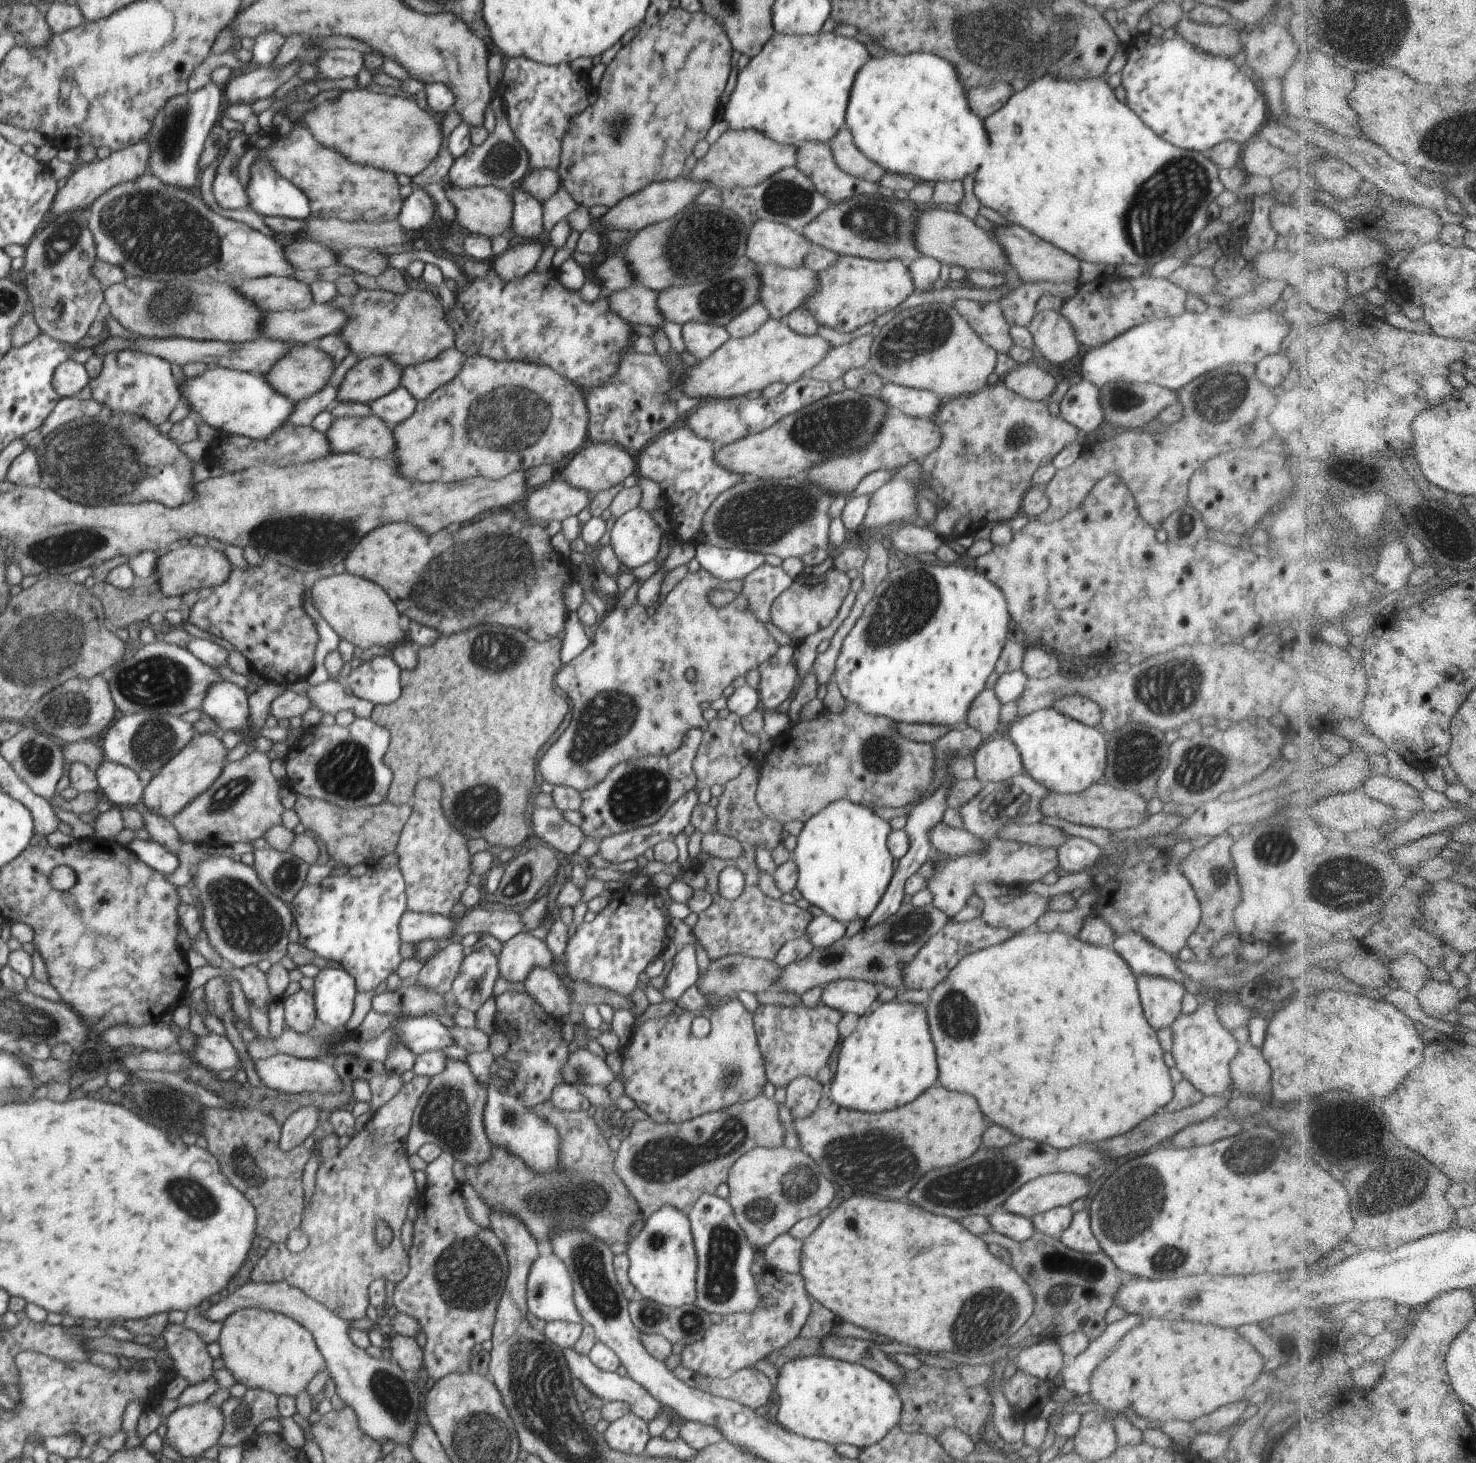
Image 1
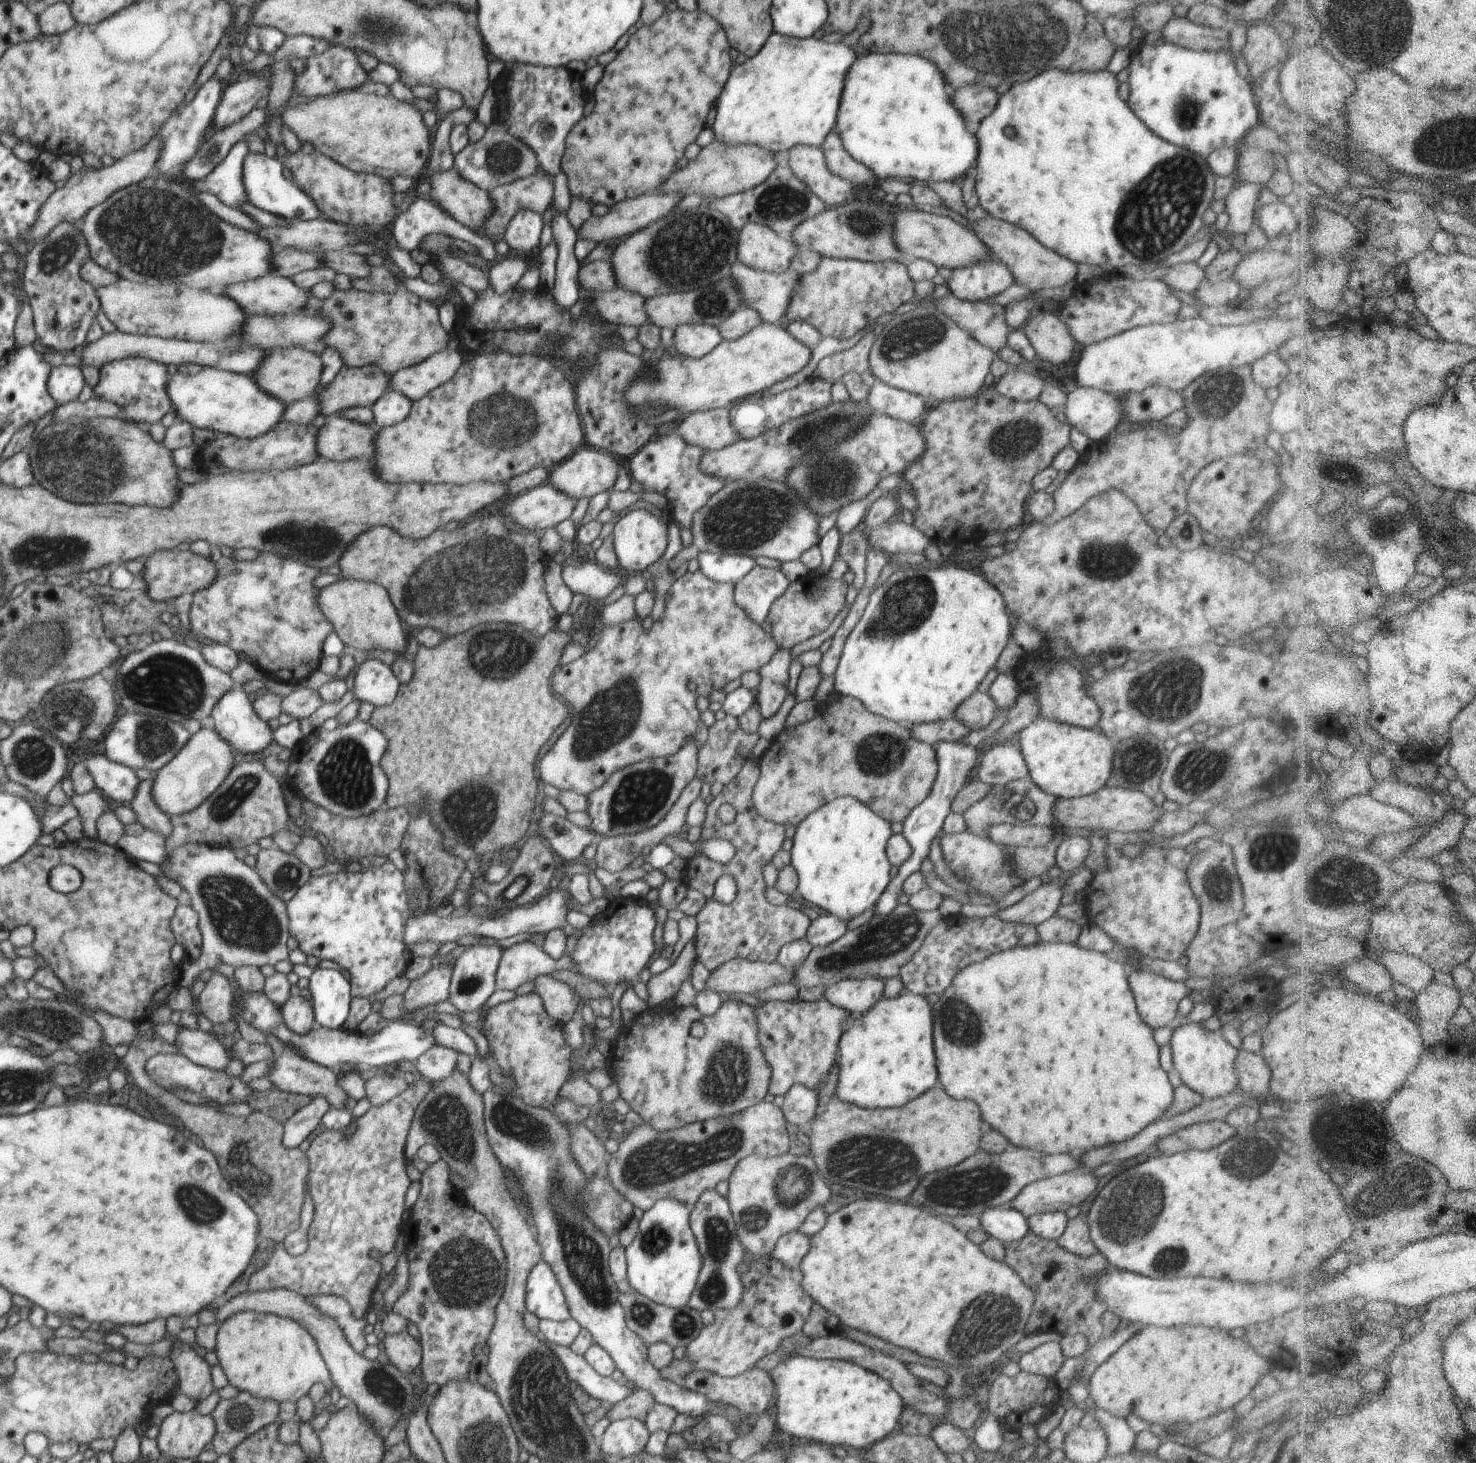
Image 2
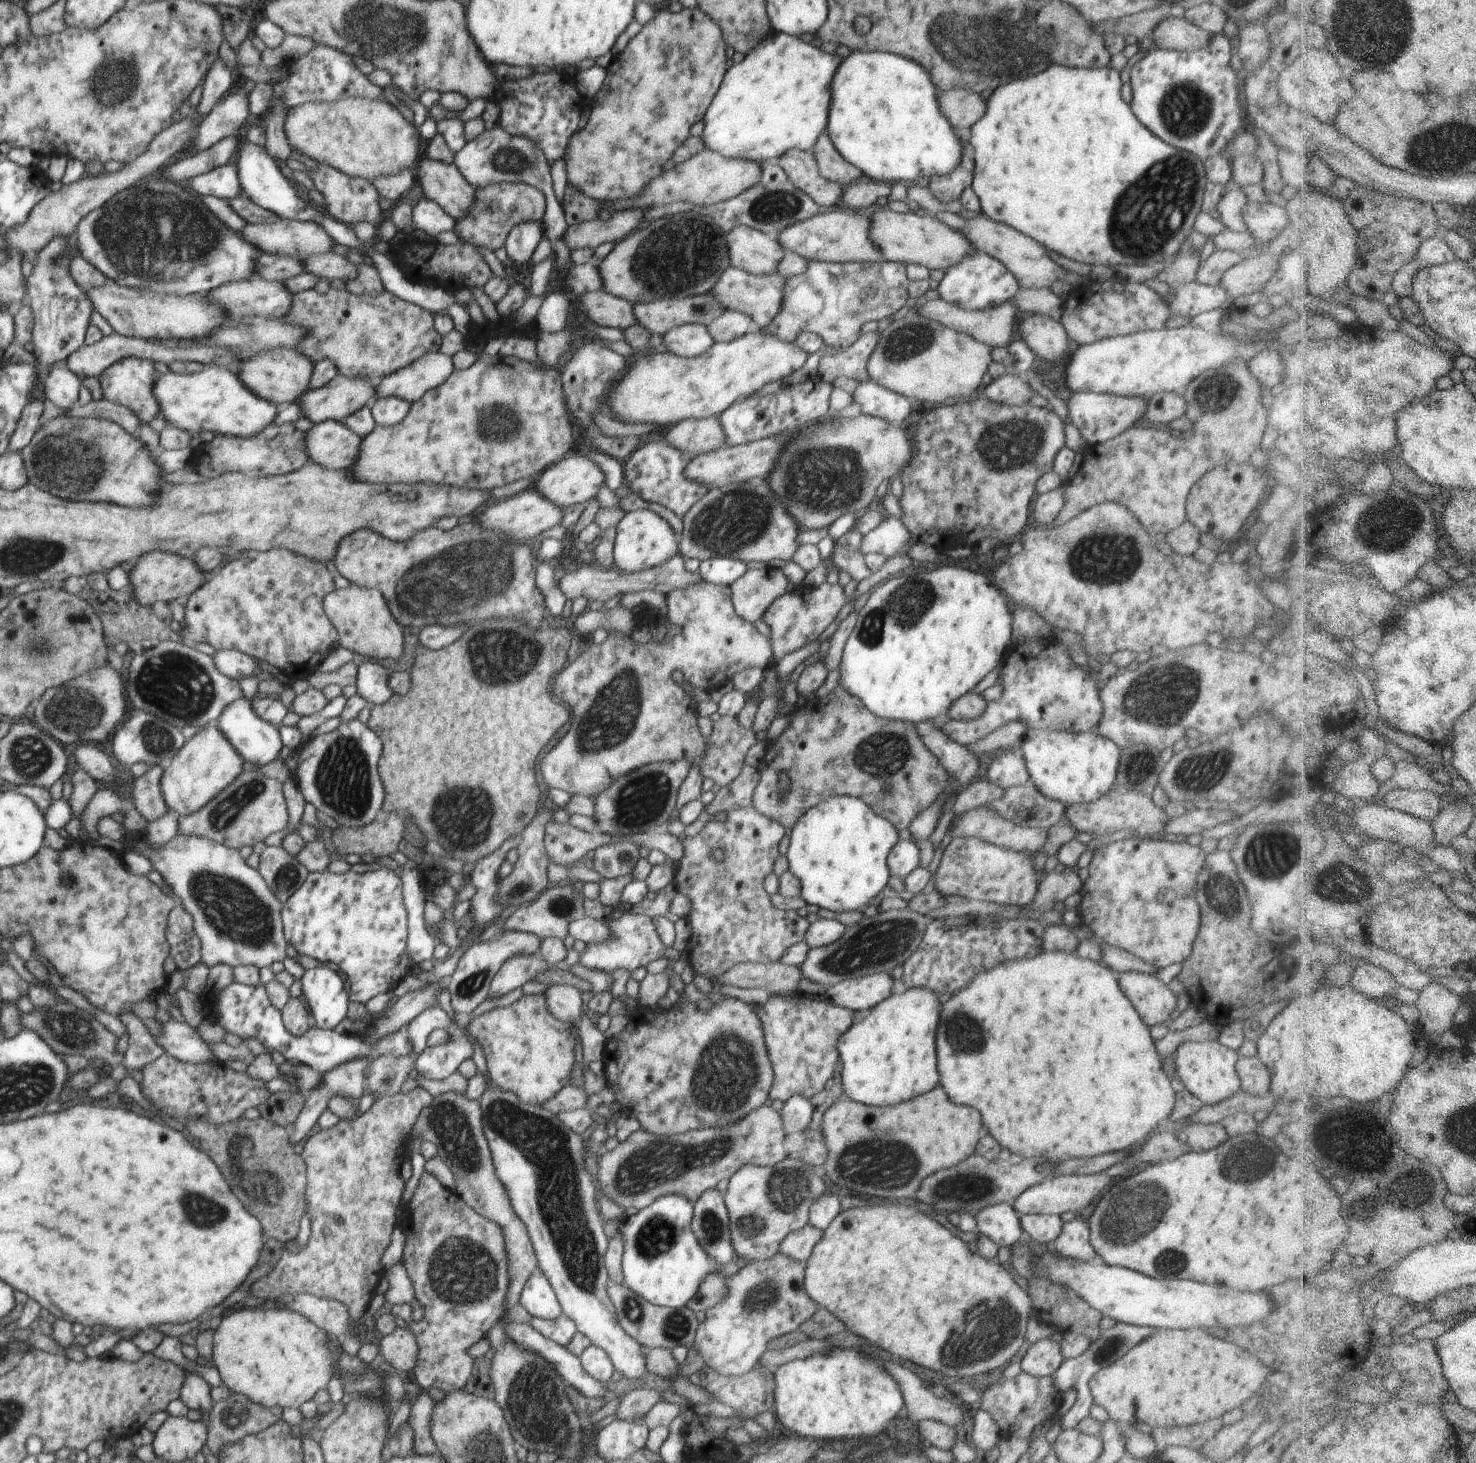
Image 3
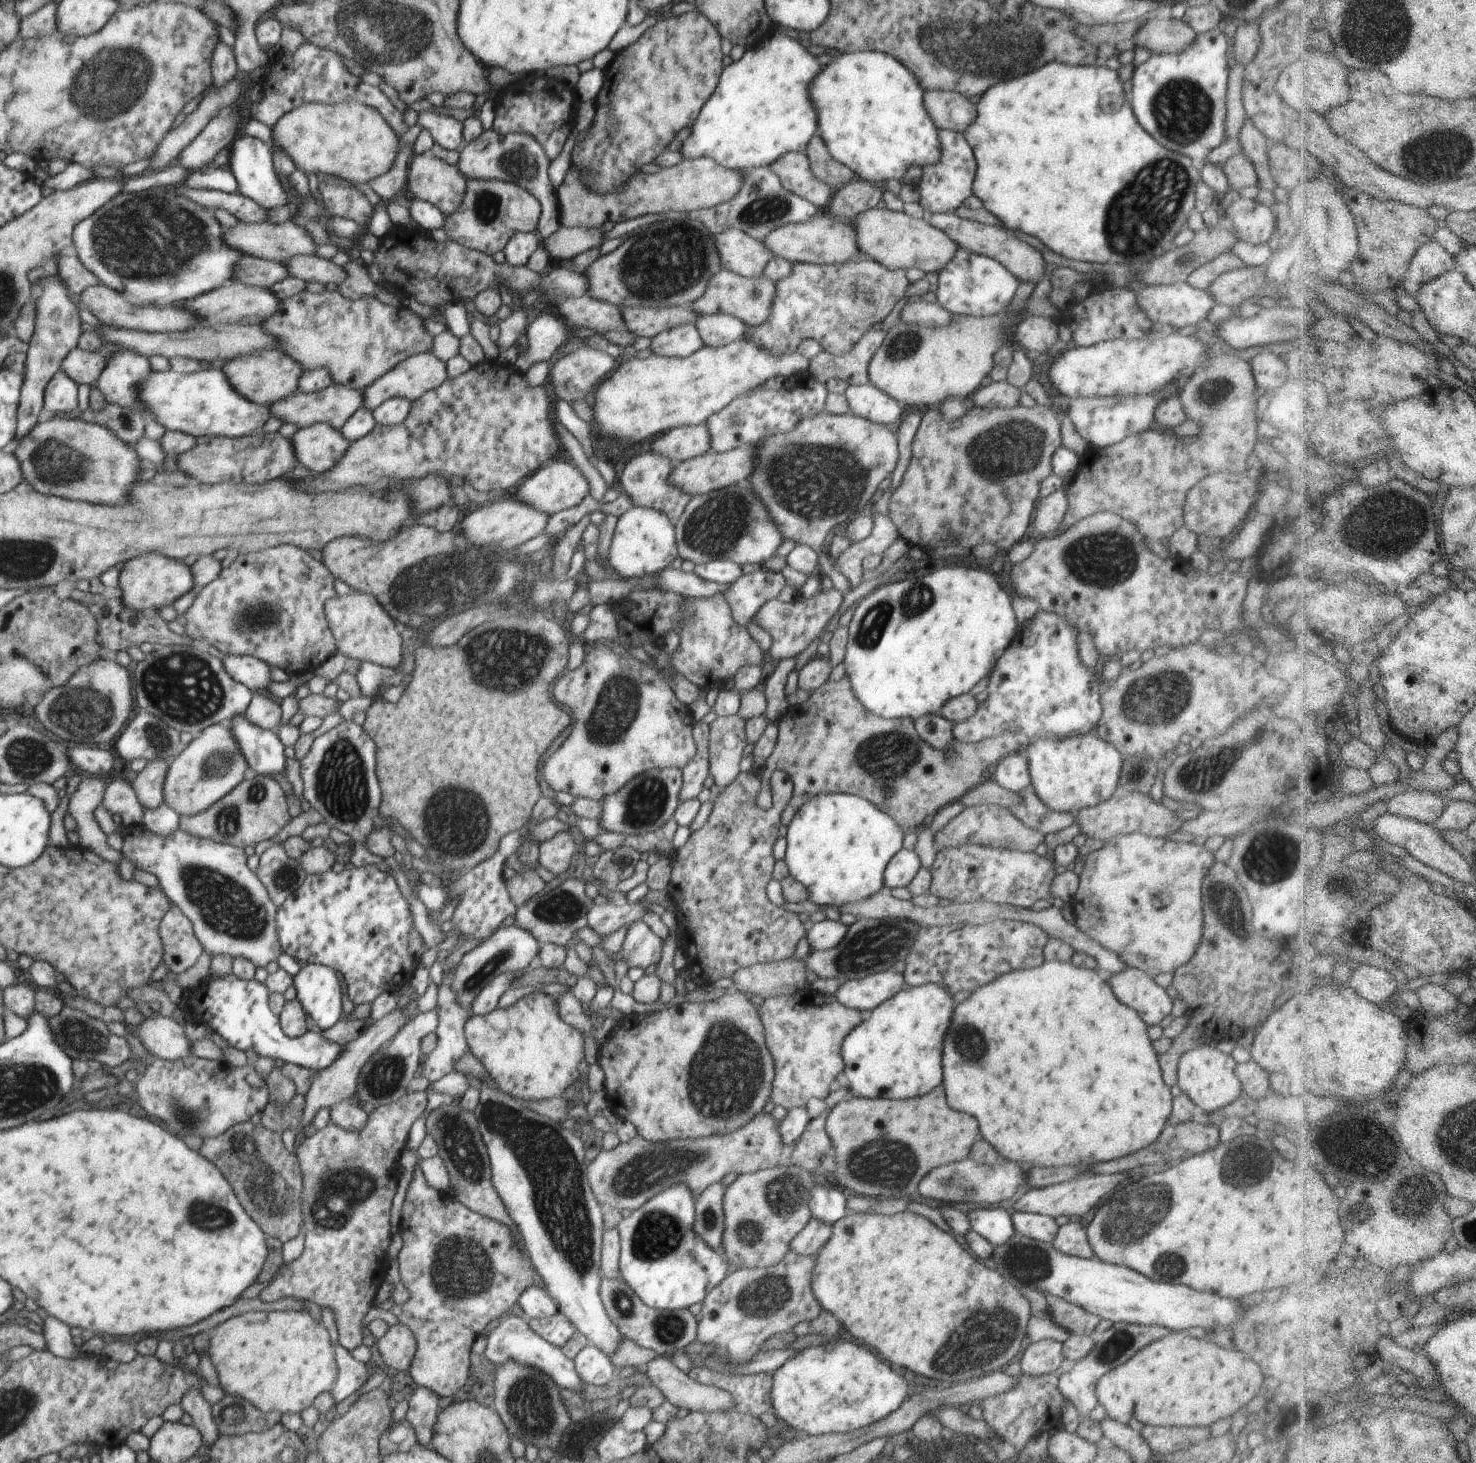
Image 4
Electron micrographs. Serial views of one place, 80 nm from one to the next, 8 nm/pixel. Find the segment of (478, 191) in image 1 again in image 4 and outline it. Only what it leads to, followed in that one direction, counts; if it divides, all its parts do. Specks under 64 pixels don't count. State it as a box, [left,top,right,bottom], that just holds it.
[405,153,466,215]

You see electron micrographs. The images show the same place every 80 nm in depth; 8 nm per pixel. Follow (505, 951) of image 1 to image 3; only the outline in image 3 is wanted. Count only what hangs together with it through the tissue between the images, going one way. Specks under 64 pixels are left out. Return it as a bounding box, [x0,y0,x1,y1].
[488,953,550,998]

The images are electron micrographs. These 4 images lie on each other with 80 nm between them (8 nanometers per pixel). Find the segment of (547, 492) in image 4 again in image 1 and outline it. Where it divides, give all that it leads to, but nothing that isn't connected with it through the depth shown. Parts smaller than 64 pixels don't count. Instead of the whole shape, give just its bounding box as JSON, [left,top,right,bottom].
[557,441,637,496]

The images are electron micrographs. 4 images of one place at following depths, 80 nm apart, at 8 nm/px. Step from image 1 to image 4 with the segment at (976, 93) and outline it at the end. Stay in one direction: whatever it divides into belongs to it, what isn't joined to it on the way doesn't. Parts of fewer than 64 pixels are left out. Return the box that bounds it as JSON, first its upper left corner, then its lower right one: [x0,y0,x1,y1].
[923,91,976,133]

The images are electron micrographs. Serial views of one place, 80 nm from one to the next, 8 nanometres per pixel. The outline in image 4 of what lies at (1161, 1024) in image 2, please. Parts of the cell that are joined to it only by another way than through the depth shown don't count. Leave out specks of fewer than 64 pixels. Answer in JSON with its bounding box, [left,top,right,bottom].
[1108,969,1172,1025]

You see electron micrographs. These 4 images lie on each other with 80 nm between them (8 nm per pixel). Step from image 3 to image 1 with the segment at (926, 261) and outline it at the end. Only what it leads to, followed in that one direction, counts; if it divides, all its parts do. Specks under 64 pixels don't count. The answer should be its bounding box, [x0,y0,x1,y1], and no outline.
[914,206,1012,277]

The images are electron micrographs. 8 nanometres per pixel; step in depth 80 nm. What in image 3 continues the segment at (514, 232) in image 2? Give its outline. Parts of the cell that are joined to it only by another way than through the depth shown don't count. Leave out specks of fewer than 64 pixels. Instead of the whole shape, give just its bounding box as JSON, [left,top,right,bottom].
[504,223,543,264]

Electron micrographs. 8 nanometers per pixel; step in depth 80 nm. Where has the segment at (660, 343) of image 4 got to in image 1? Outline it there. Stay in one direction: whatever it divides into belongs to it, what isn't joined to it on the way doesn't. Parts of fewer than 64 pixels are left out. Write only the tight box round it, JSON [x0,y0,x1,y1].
[682,322,730,361]

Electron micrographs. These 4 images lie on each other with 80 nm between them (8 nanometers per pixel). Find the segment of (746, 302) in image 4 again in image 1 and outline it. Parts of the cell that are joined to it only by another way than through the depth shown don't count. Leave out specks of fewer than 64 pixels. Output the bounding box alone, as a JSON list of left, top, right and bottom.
[758,266,820,319]

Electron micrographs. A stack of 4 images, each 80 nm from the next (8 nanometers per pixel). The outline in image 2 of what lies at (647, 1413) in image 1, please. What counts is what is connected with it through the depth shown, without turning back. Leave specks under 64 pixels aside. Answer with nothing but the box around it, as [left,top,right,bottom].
[548,1343,636,1405]

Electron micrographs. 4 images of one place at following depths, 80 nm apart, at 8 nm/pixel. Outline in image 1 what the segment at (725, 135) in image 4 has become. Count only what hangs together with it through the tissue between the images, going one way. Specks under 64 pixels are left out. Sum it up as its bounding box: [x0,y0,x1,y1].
[723,31,870,146]

